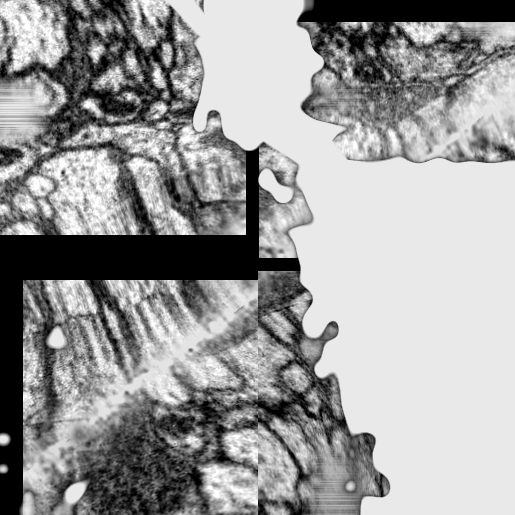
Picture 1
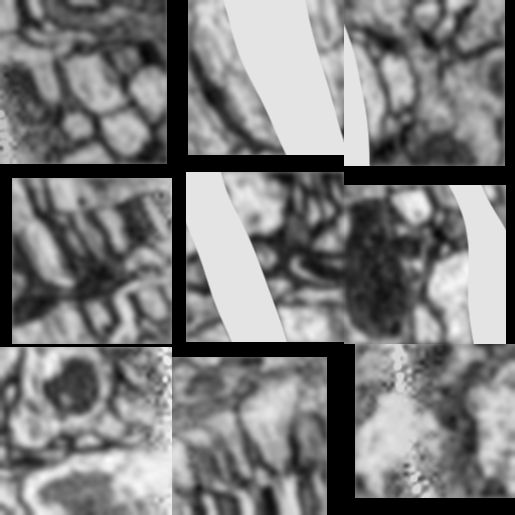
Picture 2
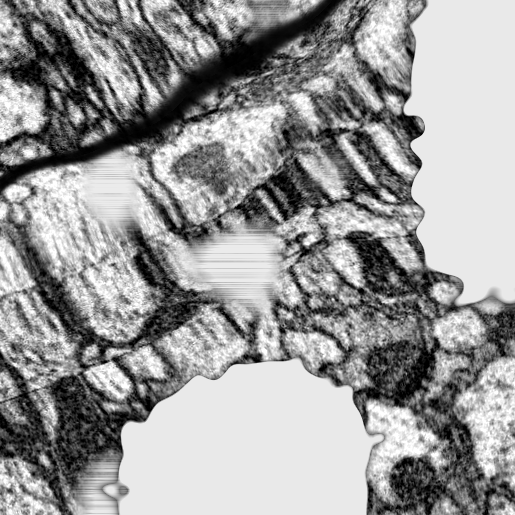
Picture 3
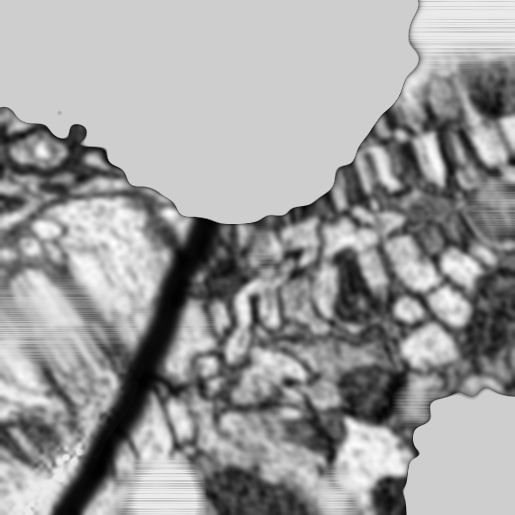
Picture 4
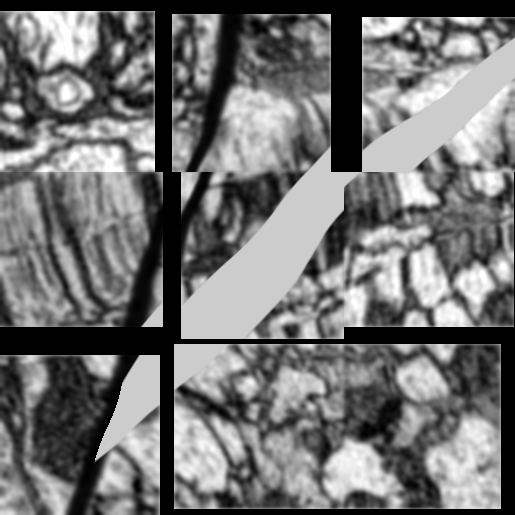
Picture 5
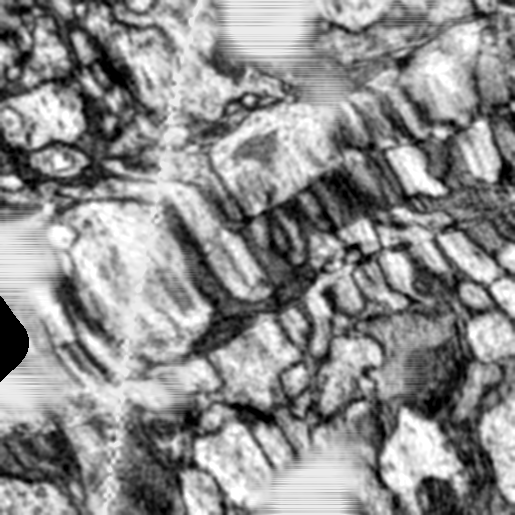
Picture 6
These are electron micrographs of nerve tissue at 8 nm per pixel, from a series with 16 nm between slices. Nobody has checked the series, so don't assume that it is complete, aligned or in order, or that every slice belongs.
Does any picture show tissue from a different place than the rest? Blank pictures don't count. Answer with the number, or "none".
none

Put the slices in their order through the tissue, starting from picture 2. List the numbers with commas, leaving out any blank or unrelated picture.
2, 3, 4, 1, 6, 5

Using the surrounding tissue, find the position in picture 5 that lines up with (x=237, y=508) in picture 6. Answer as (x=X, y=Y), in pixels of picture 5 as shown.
(x=183, y=484)

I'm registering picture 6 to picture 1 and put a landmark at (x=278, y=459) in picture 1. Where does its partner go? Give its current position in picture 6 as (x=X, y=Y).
(x=255, y=467)

